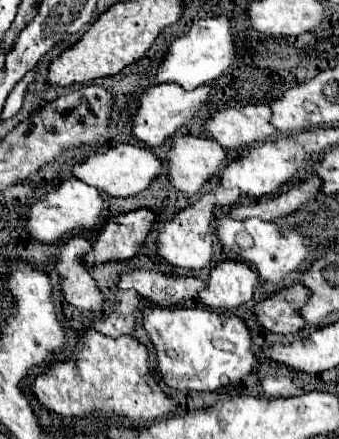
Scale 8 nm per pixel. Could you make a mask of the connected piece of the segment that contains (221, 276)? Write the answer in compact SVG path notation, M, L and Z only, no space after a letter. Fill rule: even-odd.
M220 261L210 271L208 285L198 293L200 301L206 303L212 309L234 309L242 303L248 303L252 299L254 287L258 287L258 273L252 271L242 261Z

